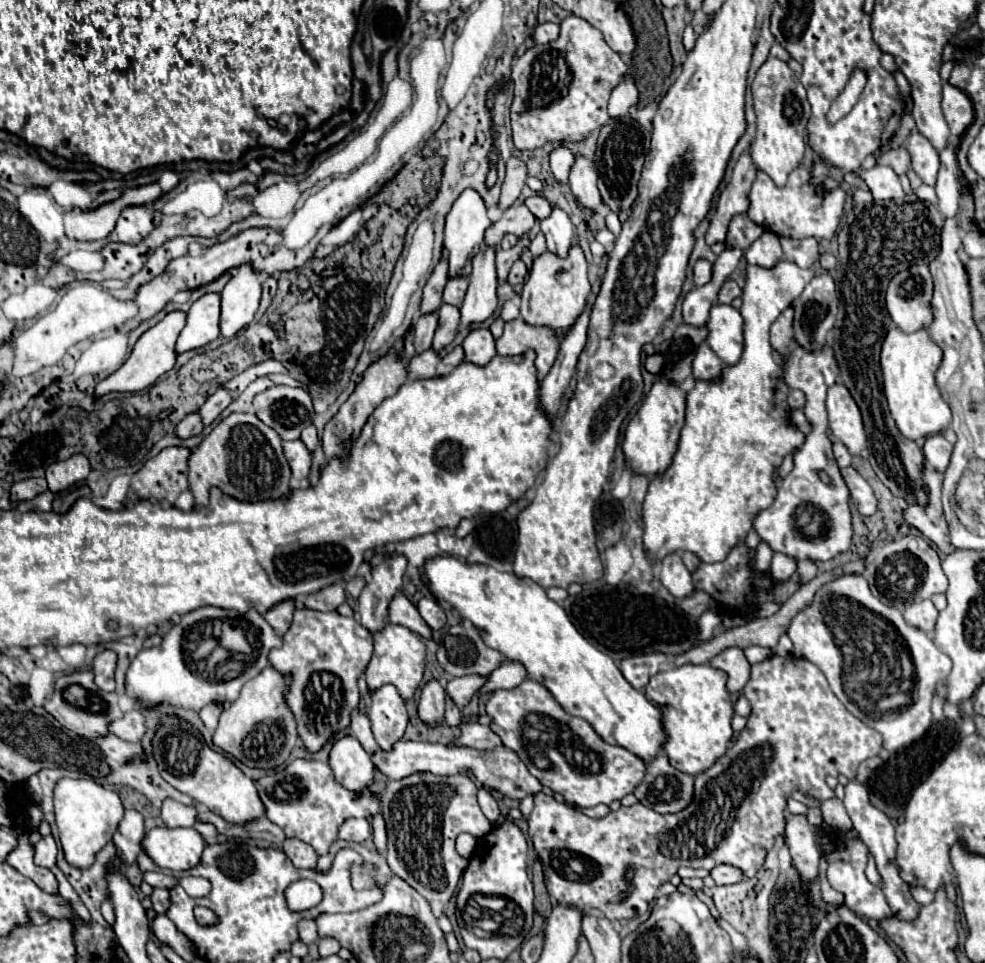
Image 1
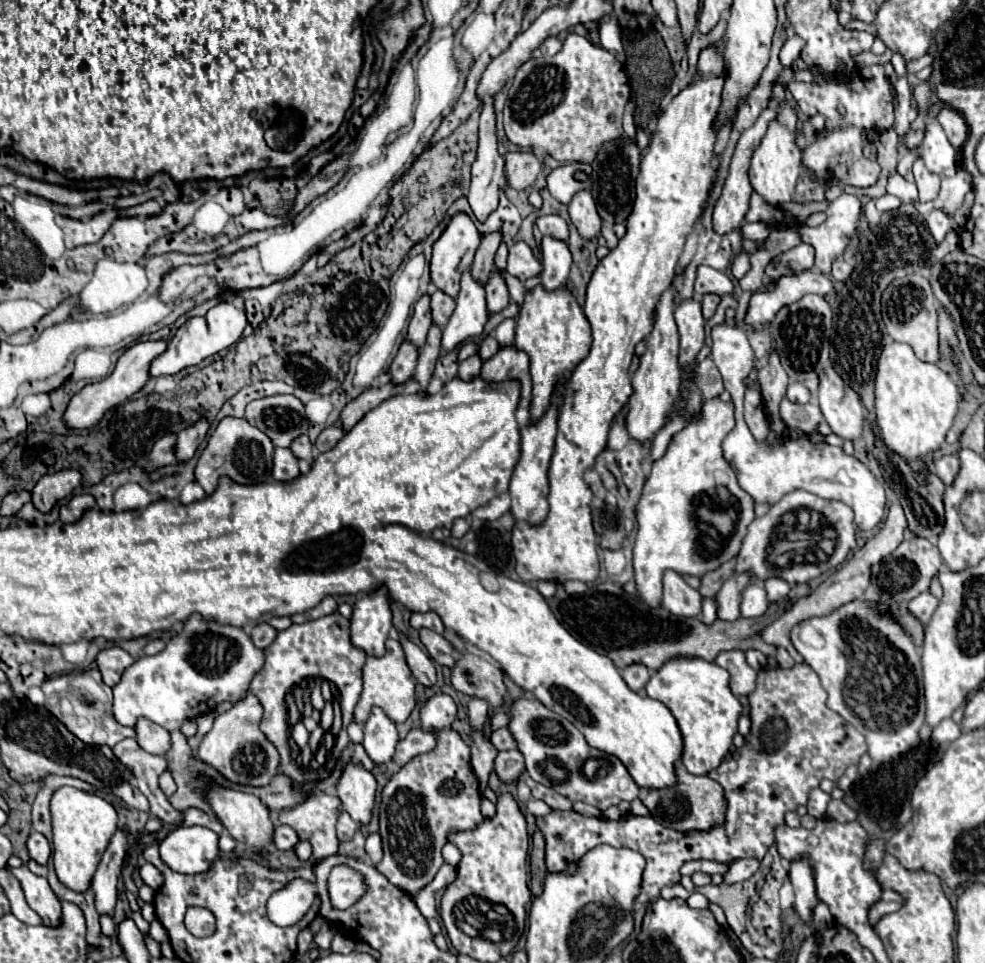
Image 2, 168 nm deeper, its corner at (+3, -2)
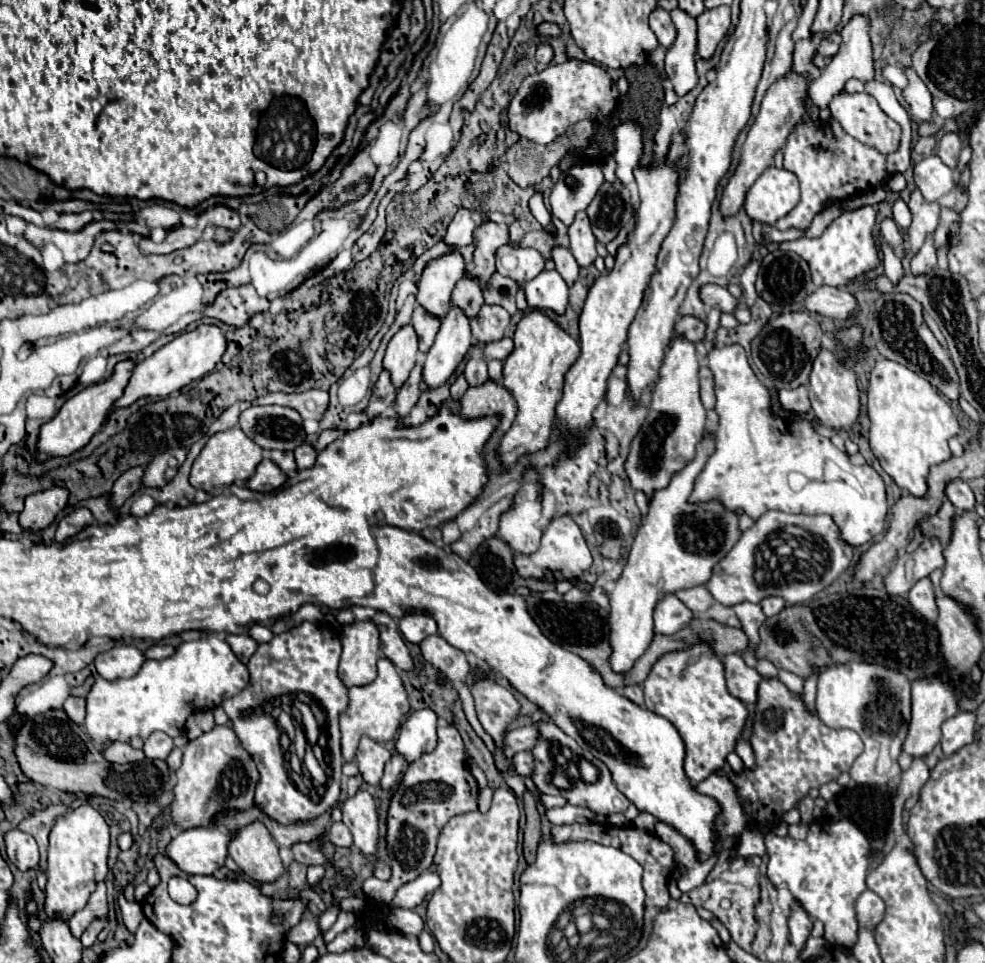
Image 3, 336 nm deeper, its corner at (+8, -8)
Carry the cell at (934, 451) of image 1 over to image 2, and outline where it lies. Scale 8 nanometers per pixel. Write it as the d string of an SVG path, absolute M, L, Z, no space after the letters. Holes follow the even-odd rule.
M942 456L940 460L934 460L934 474L946 484L950 486L950 482L954 482L954 474L958 474L960 470L960 462L958 456Z

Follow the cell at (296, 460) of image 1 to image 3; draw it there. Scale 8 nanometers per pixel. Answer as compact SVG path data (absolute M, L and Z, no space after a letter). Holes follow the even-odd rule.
M265 456L257 466L255 476L249 480L249 488L253 488L255 492L273 492L281 488L285 482L287 482L285 472L277 468L277 464L273 464L269 456Z

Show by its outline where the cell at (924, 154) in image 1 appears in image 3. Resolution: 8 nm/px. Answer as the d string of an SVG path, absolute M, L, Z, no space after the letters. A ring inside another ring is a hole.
M917 188L911 192L909 208L913 214L913 222L907 230L907 238L909 238L911 252L917 252L917 248L921 248L921 244L925 242L925 236L935 230L941 208L939 202L927 202Z

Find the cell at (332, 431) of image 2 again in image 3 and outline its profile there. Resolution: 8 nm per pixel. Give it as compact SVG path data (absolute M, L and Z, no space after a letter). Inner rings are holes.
M301 444L295 450L295 462L299 468L313 468L315 460L317 460L317 450L311 444Z

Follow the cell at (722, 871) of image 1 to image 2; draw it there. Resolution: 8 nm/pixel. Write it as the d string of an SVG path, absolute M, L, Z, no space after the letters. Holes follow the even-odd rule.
M746 858L746 860L736 860L728 870L726 870L726 884L734 884L734 882L742 882L746 878L750 878L756 870L758 870L758 860L756 858Z

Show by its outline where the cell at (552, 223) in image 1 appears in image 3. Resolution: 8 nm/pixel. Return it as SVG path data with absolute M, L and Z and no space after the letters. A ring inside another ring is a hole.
M545 270L537 278L523 284L529 308L553 310L557 314L567 308L567 284L557 270Z

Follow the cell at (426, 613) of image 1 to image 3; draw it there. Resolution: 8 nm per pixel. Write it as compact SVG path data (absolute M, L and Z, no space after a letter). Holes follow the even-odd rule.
M409 614L399 620L399 630L409 642L419 644L423 638L437 634L437 624L427 614Z

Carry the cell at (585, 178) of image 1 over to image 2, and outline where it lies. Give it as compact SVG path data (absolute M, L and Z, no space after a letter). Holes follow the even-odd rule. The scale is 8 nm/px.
M578 192L572 202L568 204L568 212L570 212L570 220L576 226L578 234L586 240L594 240L600 236L600 228L602 228L602 220L596 212L596 204L590 196L590 192Z

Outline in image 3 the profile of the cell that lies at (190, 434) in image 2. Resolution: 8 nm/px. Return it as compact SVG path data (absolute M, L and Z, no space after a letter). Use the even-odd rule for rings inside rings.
M171 448L165 450L161 454L157 454L143 476L143 486L165 486L167 482L171 482L179 470L179 466L185 462L187 458L187 448Z

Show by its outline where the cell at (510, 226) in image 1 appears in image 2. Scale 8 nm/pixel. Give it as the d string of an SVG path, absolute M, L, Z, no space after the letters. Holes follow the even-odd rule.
M498 232L482 236L482 242L476 250L476 256L474 256L474 262L470 268L470 274L474 274L474 280L486 284L486 278L490 276L490 272L494 268L494 254L496 254L500 242L502 242L502 236Z

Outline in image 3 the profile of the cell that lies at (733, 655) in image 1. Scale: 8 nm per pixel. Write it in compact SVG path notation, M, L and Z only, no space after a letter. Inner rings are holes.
M729 654L723 658L725 676L727 676L727 690L731 696L739 698L745 704L757 702L757 684L761 676L755 668L749 668L739 654Z

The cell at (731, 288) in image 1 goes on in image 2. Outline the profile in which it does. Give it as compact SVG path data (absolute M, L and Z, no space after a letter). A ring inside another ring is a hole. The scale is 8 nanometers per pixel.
M704 294L700 302L702 302L702 316L704 316L704 320L708 320L708 318L714 316L714 310L716 310L716 306L720 302L720 296L716 296L716 294Z

